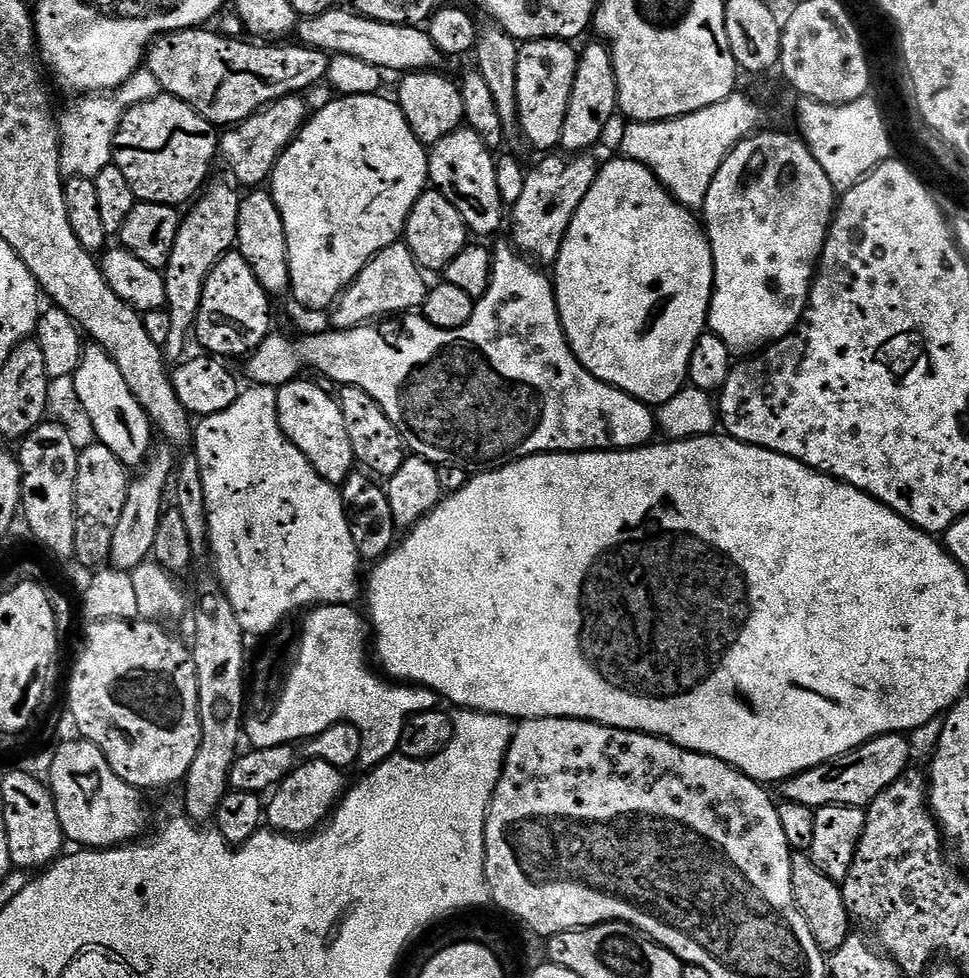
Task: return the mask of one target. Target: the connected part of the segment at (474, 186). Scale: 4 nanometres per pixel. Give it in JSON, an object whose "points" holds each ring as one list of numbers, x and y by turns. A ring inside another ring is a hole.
{"points":[[467,126,446,134,446,138,431,145,428,154,428,178,431,187,454,202,454,210,462,214,469,233,492,236,506,224,506,205,498,194,494,152,483,144,482,138]]}

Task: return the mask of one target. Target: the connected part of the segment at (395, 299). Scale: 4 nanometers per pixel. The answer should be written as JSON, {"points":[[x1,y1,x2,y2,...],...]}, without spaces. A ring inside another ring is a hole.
{"points":[[397,242,384,248,356,276,355,282,345,292,340,293,339,300,331,309,330,315,337,329,357,328,359,324,375,322,393,314,408,314,423,305,426,295,425,273,417,264,414,254,407,244]]}

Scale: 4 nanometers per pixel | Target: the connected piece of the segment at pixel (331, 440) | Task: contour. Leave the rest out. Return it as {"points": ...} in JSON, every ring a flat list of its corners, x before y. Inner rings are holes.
{"points":[[297,378,283,384,276,394,278,418,286,438,306,454,310,466,318,470,326,482,340,486,354,471,356,451,352,448,346,418,340,409,340,401,333,394,320,390,311,379]]}

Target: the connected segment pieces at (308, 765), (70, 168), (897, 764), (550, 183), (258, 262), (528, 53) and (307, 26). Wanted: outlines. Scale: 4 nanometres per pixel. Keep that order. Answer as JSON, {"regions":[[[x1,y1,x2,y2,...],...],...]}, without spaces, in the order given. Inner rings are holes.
{"regions":[[[310,758,306,763,299,763,271,793,265,807,267,827,299,837,317,831,343,799,346,790,344,776,345,773,340,768,321,759]],[[141,68,136,71,111,96,86,96,68,114,59,119,60,174,65,179,86,177,95,179,112,161,113,138,121,119,134,105,150,101,161,95,160,83,152,71]],[[889,734,859,744,853,752,835,756,833,760,827,760,824,764,783,781,783,799,793,800,813,810,831,804,849,804,855,808,867,809,874,798,882,794,882,790,886,790,902,773,909,771,908,755,912,748,908,745,908,740,909,737,904,734]],[[556,154,545,155,548,156,545,160,527,169,522,194,510,208,511,224,513,220,511,243,540,266,555,265,566,230,570,230,578,206,582,206,582,198,590,194,590,186,594,186,598,171,598,164,591,160,591,155,576,154,571,158,552,155]],[[252,190,249,196,245,195,240,202,238,210,238,234,236,235,235,251,246,258,250,270,254,270,254,278,266,290,269,297,276,298,289,291,290,282,290,258,286,246,286,226,282,226,282,214,274,202,271,191]],[[526,40,520,44,518,118,523,139,536,148,555,149,562,138,566,106,570,106,570,90,574,90,578,70,578,52,572,48,567,40]],[[351,7,331,8,317,16,301,19,298,24,298,38,301,45,317,48,318,51,335,55,352,55,368,62,385,73,426,72,439,69,442,61,441,52,428,37,423,27,410,24,391,24,368,20]]]}

